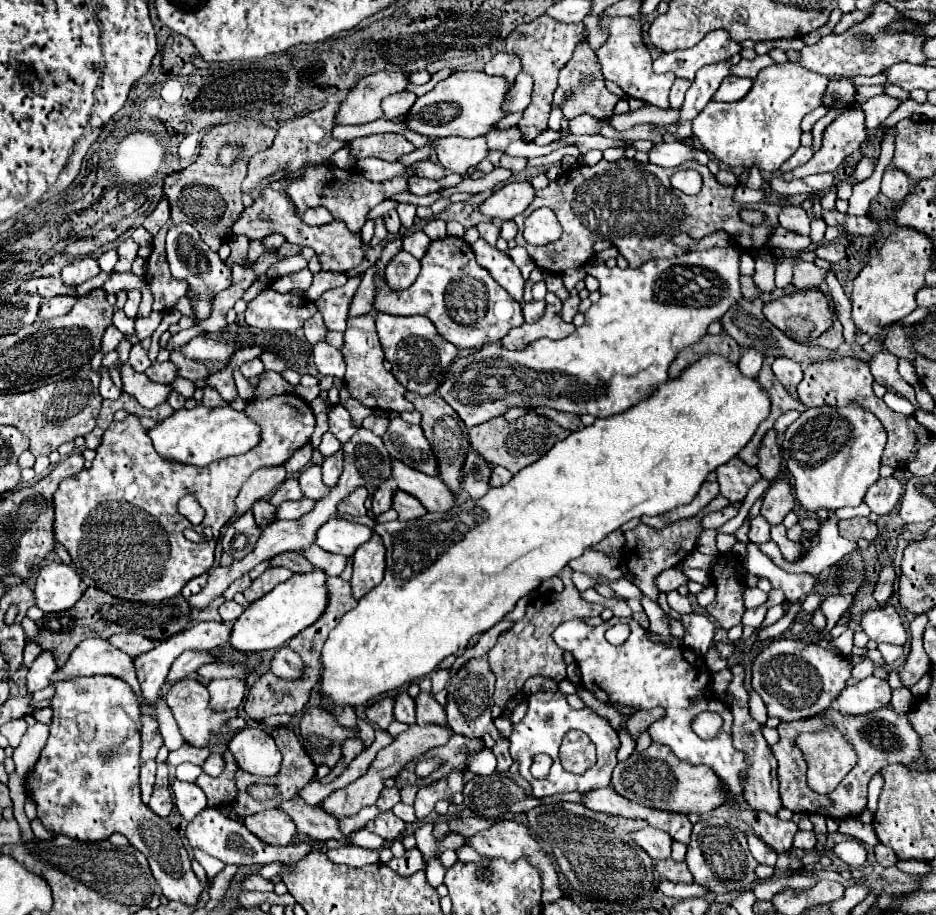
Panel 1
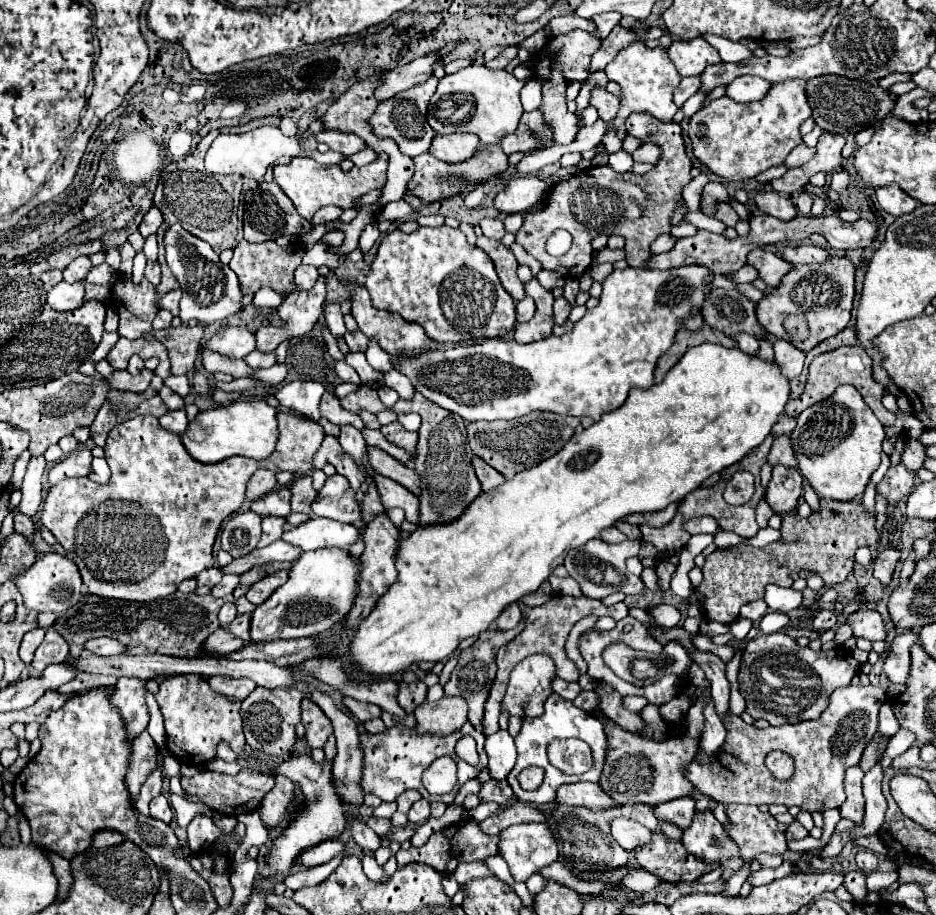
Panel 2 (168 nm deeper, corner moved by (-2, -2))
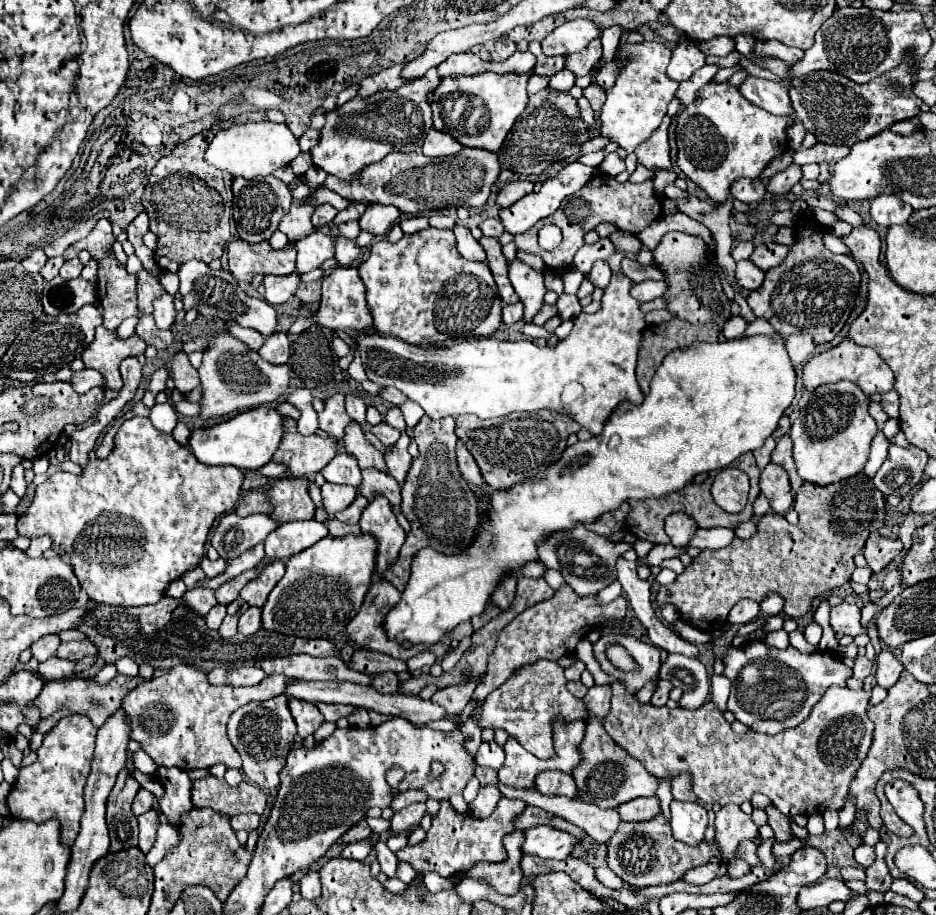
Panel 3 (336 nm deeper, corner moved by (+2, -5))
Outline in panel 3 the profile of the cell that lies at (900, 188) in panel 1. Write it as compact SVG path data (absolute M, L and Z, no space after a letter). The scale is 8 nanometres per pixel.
M876 196L870 204L870 216L876 224L880 226L894 226L894 224L906 224L910 214L914 210L910 208L910 204L898 200L898 196Z

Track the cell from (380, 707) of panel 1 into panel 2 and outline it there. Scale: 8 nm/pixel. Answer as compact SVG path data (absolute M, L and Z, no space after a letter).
M346 699L344 705L354 713L356 719L360 721L370 721L374 717L380 717L382 715L382 709L378 705L372 705L372 703L362 703L362 701L356 701L356 699Z

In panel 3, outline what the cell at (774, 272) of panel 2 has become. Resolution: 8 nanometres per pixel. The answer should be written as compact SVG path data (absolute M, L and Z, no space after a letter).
M742 260L736 264L736 282L746 288L746 290L754 290L758 286L762 286L764 280L764 272L754 268L754 264L750 264L750 260Z

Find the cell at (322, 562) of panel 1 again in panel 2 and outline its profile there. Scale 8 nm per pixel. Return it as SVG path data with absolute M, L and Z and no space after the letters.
M282 539L274 541L272 545L264 547L264 549L254 549L252 553L234 559L228 567L224 567L224 573L244 573L256 565L264 565L264 563L272 563L272 561L296 561L302 555L302 549L298 545L290 545Z

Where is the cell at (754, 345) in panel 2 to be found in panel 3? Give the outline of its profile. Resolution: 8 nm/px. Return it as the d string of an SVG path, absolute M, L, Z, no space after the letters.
M734 314L734 316L730 316L730 318L726 320L726 324L724 324L724 328L722 328L722 334L726 336L726 340L734 340L734 338L744 336L746 326L748 326L746 320L744 320L742 316Z

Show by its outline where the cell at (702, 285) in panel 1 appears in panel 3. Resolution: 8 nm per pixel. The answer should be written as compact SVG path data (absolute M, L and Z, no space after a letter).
M612 274L610 284L604 288L602 310L596 314L580 314L574 320L574 328L568 338L560 340L554 348L536 346L534 342L504 342L496 338L476 338L476 340L460 340L444 346L418 348L414 344L406 344L394 336L382 336L378 332L356 332L352 334L356 340L356 348L360 352L364 370L368 378L382 386L394 386L404 392L410 400L420 404L432 420L440 420L444 416L460 416L460 414L476 414L478 418L500 418L512 412L536 412L536 410L556 410L570 414L580 426L584 426L592 436L602 434L602 426L616 410L620 402L642 404L644 394L636 382L636 358L638 344L642 342L642 330L646 326L644 314L640 312L640 302L630 296L630 288L634 282L626 280L622 274Z

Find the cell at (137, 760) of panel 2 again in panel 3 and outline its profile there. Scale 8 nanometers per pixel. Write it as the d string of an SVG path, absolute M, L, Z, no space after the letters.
M122 768L106 804L110 852L120 852L138 844L138 820L132 816L132 810L130 810L138 790L140 790L140 784L130 776L126 768Z

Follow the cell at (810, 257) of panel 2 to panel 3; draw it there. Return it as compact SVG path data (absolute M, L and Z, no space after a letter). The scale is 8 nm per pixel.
M768 242L768 244L758 244L750 256L750 260L762 268L764 272L768 268L774 268L774 264L780 264L784 258L786 258L786 252L788 248L782 246L782 244L774 244L774 242Z

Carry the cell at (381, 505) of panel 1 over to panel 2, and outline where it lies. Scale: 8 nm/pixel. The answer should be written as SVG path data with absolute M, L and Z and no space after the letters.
M374 483L368 485L368 495L362 501L362 519L364 521L372 521L376 515L382 515L384 507L380 503L380 493L376 489Z

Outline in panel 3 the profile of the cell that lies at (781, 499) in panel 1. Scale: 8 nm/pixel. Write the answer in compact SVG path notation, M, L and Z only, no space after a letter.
M770 462L760 476L760 490L770 500L770 506L778 514L786 514L792 508L792 490L788 474L782 466Z

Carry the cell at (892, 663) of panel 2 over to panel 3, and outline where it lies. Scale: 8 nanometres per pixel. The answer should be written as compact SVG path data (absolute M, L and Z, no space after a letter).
M884 648L878 658L876 658L876 680L882 688L892 688L896 684L896 680L900 678L902 672L902 664L898 664L898 658L892 654L892 650Z

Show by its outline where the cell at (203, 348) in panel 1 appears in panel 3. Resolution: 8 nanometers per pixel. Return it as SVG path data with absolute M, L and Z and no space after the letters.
M232 324L232 326L228 328L228 332L230 332L232 336L238 336L238 340L242 340L244 344L248 344L248 346L254 348L254 350L258 350L258 348L264 344L264 336L262 336L258 330L254 330L254 328L244 328L244 326Z

